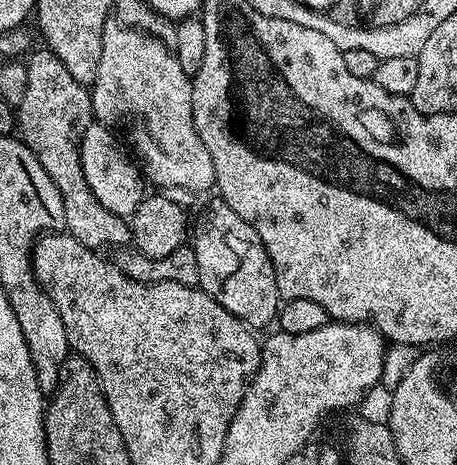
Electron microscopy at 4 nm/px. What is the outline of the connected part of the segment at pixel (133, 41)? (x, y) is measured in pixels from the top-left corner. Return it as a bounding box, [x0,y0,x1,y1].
[90,18,216,192]

